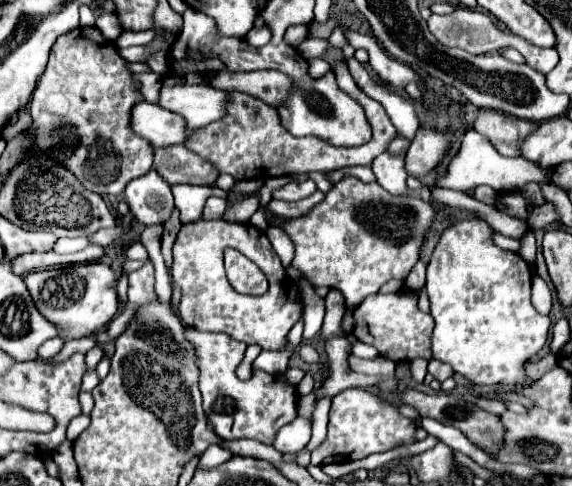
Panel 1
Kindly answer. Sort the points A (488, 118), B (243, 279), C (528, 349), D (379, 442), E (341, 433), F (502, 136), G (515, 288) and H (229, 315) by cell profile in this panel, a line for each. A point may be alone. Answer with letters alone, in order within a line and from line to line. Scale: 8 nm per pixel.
A F
B
C G
D E
H

